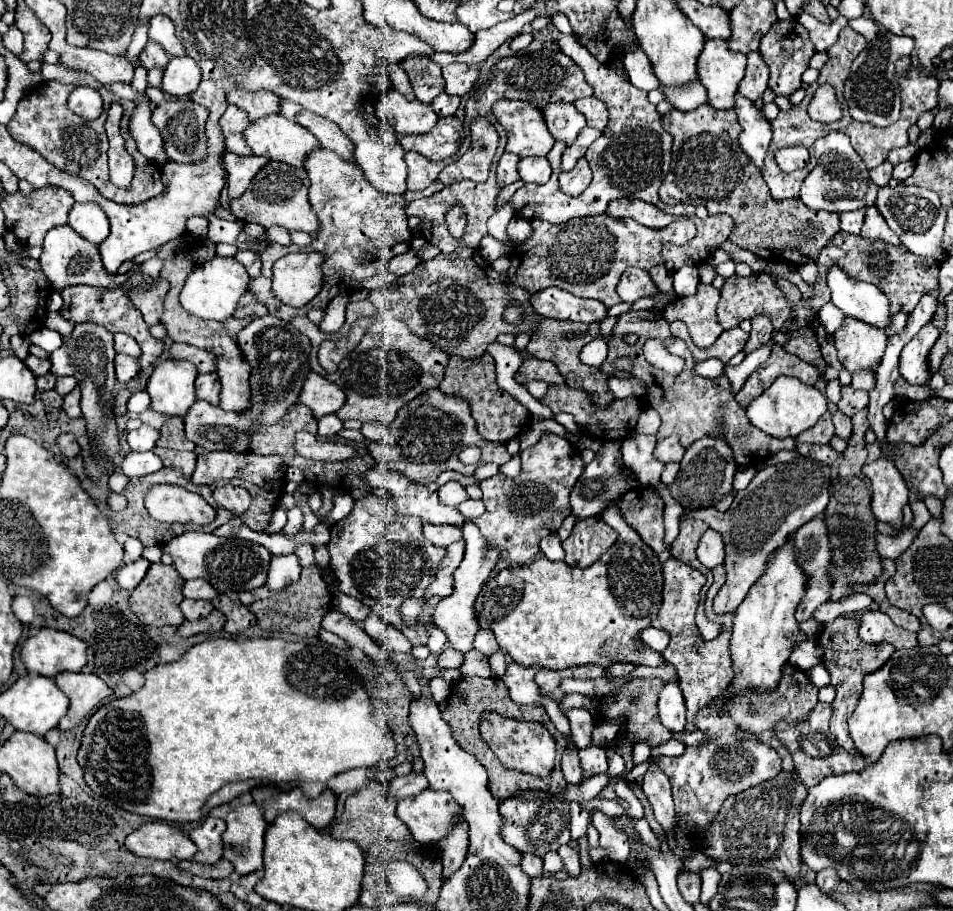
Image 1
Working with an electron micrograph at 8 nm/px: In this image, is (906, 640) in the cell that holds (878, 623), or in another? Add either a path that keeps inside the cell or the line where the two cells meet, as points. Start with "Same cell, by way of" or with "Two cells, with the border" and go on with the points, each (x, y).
Same cell, by way of (893, 631)

